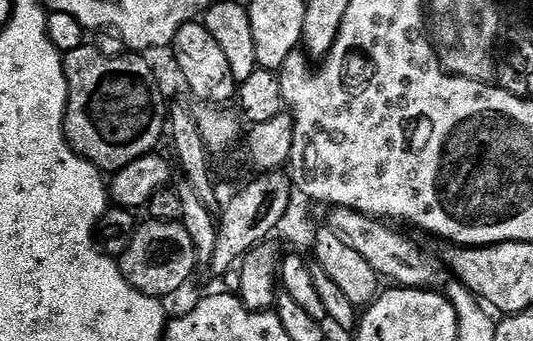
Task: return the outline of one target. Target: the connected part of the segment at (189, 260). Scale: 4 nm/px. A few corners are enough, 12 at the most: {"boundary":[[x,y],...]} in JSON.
{"boundary":[[181,221],[139,224],[118,261],[136,291],[167,299],[200,265]]}

